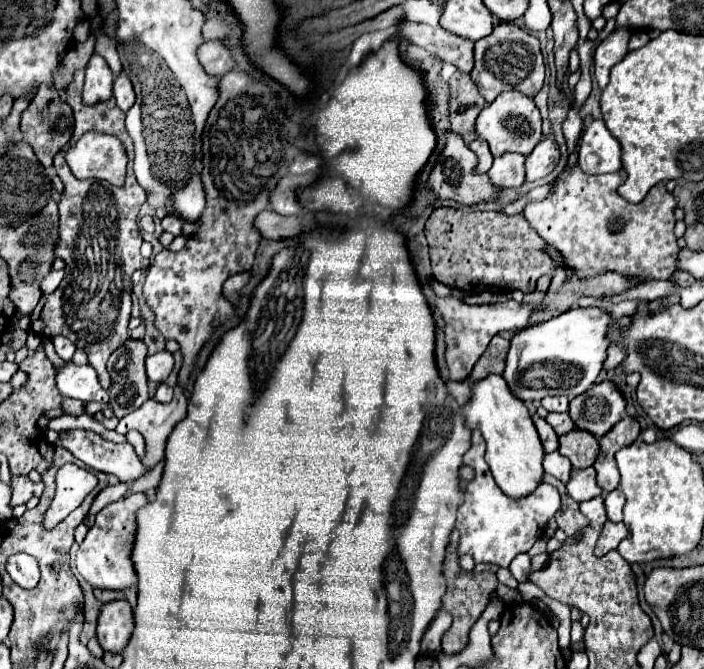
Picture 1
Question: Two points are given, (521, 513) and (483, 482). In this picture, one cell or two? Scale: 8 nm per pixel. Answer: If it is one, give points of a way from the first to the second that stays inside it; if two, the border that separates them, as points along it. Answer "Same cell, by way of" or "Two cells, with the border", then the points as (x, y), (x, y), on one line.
Same cell, by way of (512, 513)

